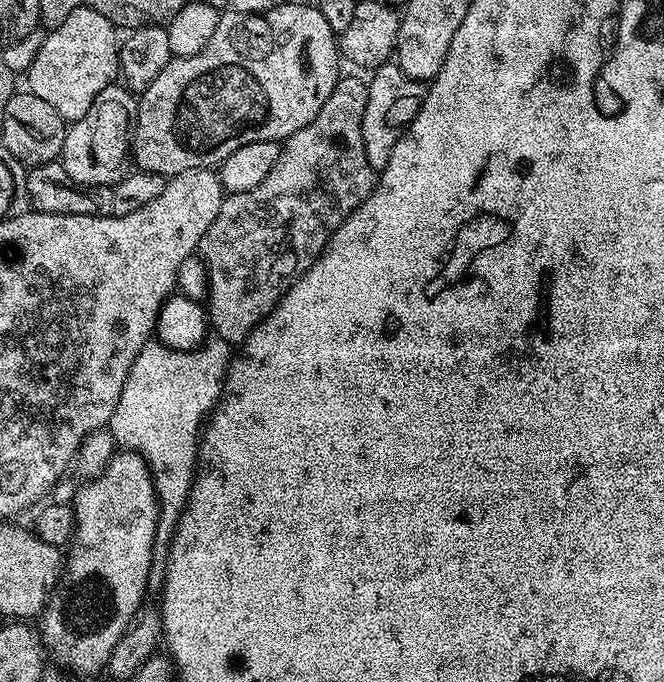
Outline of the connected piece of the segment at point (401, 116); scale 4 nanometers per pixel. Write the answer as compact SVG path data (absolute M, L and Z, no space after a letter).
M395 62L381 64L371 76L372 80L367 81L366 110L362 114L362 146L366 146L366 162L370 162L372 169L379 170L390 162L394 146L412 125L424 101L426 88L421 81L407 76Z

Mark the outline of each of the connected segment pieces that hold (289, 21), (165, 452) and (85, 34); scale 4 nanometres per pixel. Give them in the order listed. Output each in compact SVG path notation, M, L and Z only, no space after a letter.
M311 3L280 4L261 16L221 11L214 38L198 54L171 60L139 97L132 133L135 167L171 178L186 170L219 166L234 150L250 142L287 140L309 124L325 102L333 99L340 64L337 33Z
M208 338L195 350L177 350L159 342L149 342L143 353L137 356L136 363L130 366L110 429L114 435L120 436L121 449L134 446L148 463L157 488L156 501L160 504L157 533L171 533L180 521L184 501L188 499L198 471L195 460L202 425L224 391L229 363L230 345L219 338Z
M76 8L58 27L44 36L34 62L26 73L27 91L42 102L54 106L66 122L82 118L90 110L90 102L108 84L117 79L120 71L120 44L116 25L93 8Z

